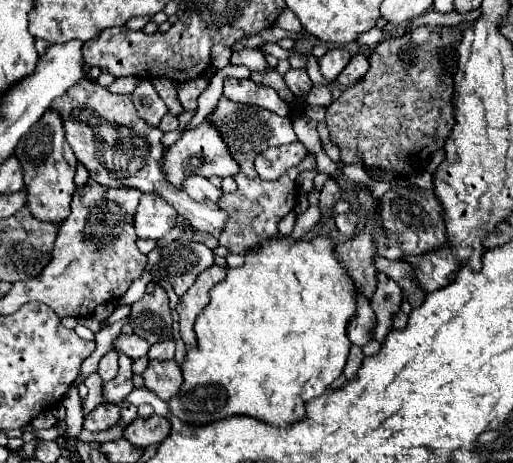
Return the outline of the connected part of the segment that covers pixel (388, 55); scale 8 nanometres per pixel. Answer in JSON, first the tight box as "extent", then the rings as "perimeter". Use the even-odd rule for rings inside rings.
{"extent":[327,26,461,176],"perimeter":[[[421,26],[411,34],[405,34],[395,40],[379,42],[369,58],[369,72],[361,82],[345,88],[345,92],[327,108],[327,128],[331,140],[341,148],[341,160],[353,164],[359,154],[363,154],[365,168],[381,168],[395,176],[411,176],[425,170],[435,150],[443,148],[447,136],[455,126],[451,92],[453,82],[449,76],[447,58],[439,54],[441,48],[455,48],[461,42],[459,28],[439,28],[439,26]]]}

